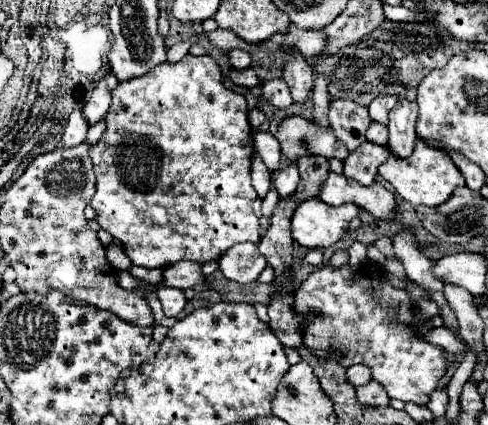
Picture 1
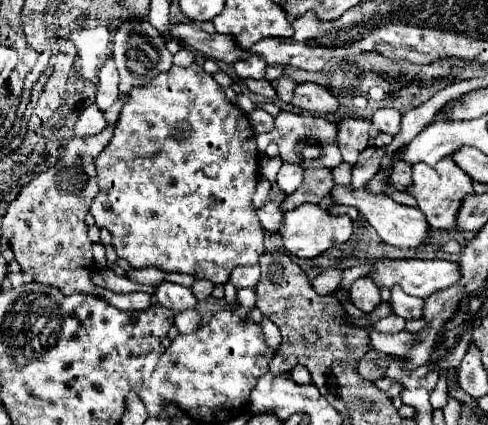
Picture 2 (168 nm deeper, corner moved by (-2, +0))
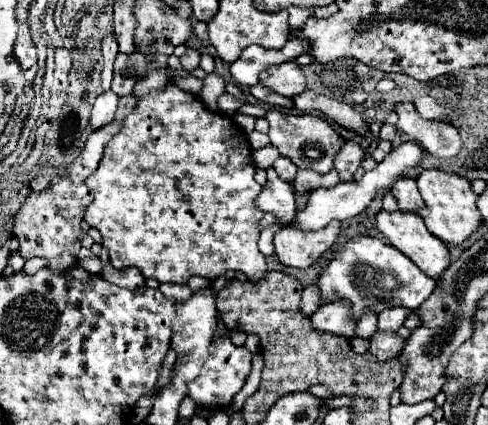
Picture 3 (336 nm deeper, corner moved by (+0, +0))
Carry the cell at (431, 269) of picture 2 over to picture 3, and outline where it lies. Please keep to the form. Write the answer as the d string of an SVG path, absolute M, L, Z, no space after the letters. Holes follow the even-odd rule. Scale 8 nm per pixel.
M355 236L351 240L347 240L333 256L333 260L327 260L325 266L319 272L319 278L315 280L315 286L321 292L321 304L331 304L335 300L349 300L351 302L351 320L359 320L365 312L373 312L373 314L381 314L385 308L395 308L395 306L403 306L409 310L417 310L435 290L437 282L433 278L429 278L427 274L423 274L405 254L401 254L397 248L393 248L391 244L381 242L379 238L371 238L371 236Z

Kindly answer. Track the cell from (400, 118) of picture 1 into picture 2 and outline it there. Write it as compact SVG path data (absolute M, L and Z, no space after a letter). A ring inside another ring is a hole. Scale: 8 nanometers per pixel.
M397 154L393 156L393 170L391 170L391 182L397 190L405 190L411 184L411 164L403 162Z

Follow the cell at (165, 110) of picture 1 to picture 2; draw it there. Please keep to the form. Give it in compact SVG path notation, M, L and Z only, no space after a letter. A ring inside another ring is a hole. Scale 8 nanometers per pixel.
M195 62L191 66L187 66L187 68L171 66L171 70L167 70L165 74L159 74L149 84L139 86L135 90L129 90L125 98L127 100L125 100L125 104L121 108L113 138L103 148L103 152L95 158L99 194L93 198L93 204L91 204L91 214L95 216L95 224L99 228L107 228L113 234L113 246L115 246L119 258L127 260L133 268L157 266L157 268L161 268L165 272L195 274L197 278L211 280L213 284L225 284L235 266L257 264L259 256L265 252L265 248L263 248L265 230L261 228L259 218L255 214L255 208L251 204L251 196L255 194L255 184L257 184L257 178L259 178L259 174L257 174L259 150L255 146L255 134L253 134L253 128L249 124L247 114L237 104L229 102L225 92L221 90L221 86L215 82L213 74L207 74Z

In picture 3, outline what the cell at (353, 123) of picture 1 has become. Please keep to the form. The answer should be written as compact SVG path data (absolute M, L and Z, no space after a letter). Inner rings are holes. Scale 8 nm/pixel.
M345 142L343 148L339 150L339 154L335 156L333 168L339 172L339 178L343 182L349 182L349 180L353 180L353 174L359 168L363 158L365 158L365 152L363 152L363 148L359 144Z

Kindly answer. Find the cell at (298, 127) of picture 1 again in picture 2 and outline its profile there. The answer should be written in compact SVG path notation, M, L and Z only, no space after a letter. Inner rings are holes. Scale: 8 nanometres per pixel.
M281 112L275 118L275 128L267 133L256 135L257 150L264 154L267 146L275 142L281 152L283 162L297 164L301 168L335 168L343 162L337 146L337 126L323 116L311 116L311 114L293 114L293 112Z

